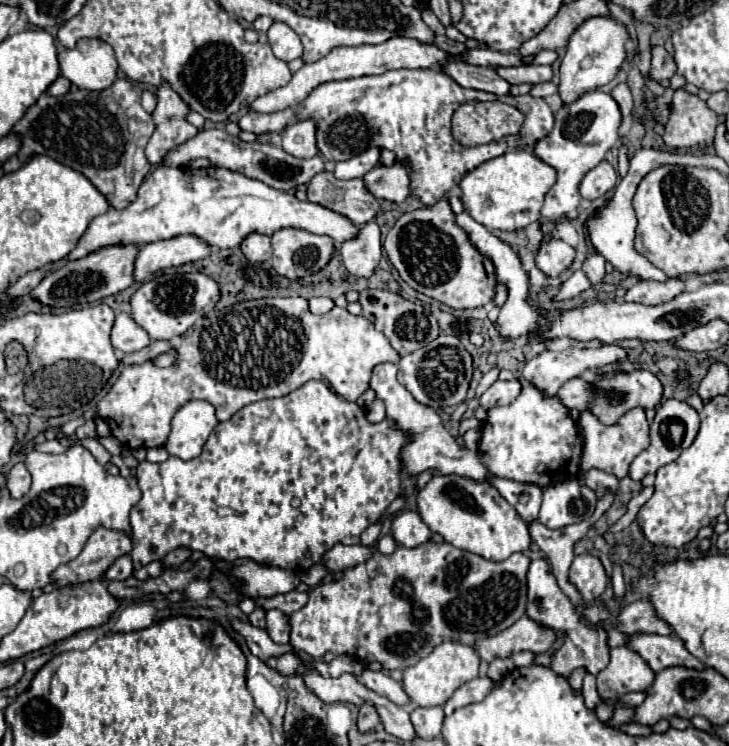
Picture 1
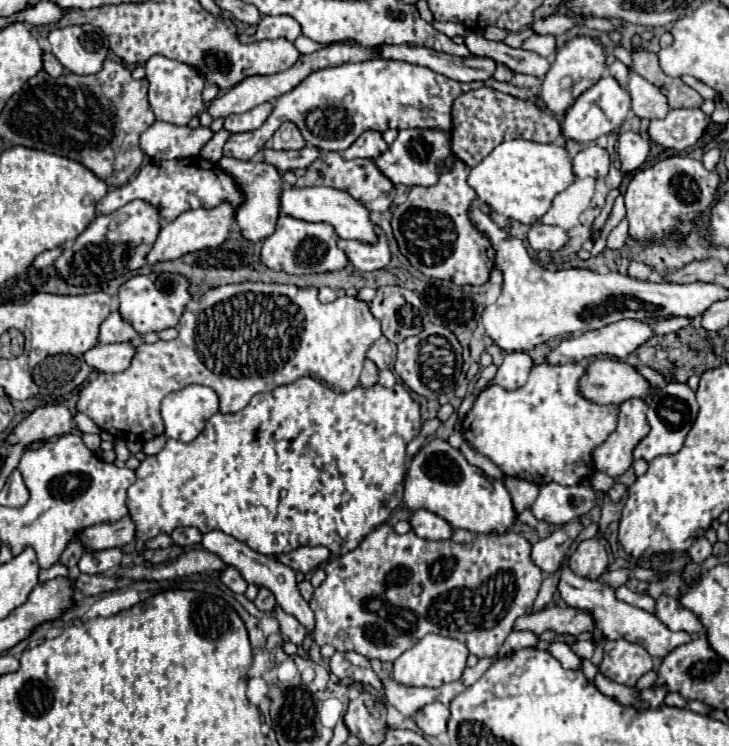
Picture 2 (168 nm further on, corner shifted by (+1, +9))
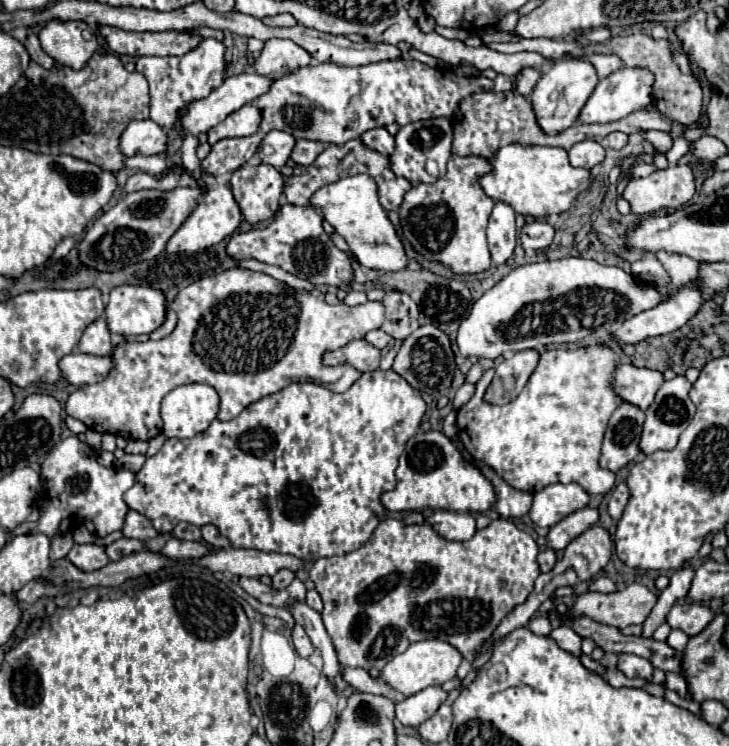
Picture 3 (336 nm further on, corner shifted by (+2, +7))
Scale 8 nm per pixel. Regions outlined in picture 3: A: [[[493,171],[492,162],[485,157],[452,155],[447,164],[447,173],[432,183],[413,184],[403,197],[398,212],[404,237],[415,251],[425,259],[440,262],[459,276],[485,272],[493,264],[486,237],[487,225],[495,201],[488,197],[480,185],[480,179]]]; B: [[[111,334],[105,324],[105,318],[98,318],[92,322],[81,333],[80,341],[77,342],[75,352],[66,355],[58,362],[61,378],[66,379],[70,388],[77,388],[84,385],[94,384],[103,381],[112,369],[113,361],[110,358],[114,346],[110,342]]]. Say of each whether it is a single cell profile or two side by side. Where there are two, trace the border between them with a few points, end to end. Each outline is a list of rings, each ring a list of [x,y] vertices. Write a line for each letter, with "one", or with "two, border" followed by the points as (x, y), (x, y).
A: one
B: two, border (75, 352), (84, 352), (97, 356), (107, 354), (109, 356)

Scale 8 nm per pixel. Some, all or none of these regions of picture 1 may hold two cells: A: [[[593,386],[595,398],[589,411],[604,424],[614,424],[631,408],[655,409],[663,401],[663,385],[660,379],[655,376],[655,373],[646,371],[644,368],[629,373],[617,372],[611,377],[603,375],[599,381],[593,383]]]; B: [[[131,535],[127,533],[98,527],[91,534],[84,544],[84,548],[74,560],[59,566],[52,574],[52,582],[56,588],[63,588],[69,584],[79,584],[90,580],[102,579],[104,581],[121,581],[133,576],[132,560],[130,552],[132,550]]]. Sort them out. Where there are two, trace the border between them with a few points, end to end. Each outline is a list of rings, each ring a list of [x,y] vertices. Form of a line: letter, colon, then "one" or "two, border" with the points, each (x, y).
A: one
B: two, border (128, 555), (120, 555), (102, 573), (102, 578)

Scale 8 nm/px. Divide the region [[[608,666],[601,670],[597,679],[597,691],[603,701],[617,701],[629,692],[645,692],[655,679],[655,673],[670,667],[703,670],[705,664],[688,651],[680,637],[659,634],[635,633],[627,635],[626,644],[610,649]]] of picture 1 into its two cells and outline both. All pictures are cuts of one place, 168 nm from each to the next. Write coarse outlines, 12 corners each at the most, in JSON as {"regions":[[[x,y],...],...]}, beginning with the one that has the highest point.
{"regions":[[[628,633],[625,646],[655,673],[705,664],[680,637]],[[610,649],[597,679],[603,701],[645,692],[655,672],[637,652]]]}

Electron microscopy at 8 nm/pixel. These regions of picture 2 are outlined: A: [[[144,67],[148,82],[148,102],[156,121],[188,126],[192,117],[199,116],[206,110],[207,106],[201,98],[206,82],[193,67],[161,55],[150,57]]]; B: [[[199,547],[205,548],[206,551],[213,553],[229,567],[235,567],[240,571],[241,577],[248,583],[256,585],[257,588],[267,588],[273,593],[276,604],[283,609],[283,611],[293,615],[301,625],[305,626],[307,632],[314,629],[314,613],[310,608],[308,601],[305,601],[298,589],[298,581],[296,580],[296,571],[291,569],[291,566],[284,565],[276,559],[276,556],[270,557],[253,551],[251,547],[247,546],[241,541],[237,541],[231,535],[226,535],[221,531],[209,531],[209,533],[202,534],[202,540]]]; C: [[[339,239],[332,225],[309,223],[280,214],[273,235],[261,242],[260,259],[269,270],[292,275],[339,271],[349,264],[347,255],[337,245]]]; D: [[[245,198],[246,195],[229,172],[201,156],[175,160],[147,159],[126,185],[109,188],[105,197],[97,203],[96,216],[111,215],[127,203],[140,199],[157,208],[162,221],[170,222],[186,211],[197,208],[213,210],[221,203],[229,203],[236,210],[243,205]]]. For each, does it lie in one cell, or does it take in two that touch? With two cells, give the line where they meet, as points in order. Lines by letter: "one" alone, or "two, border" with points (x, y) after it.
A: one
B: one
C: one
D: one

